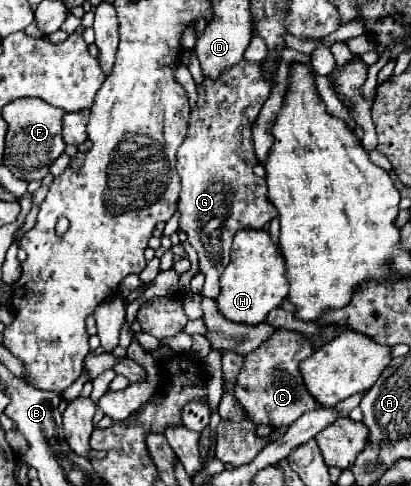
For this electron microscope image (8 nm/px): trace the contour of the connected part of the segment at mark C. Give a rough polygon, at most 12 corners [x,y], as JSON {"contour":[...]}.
{"contour":[[279,328],[245,356],[235,398],[257,424],[319,408],[299,374],[313,354]]}

